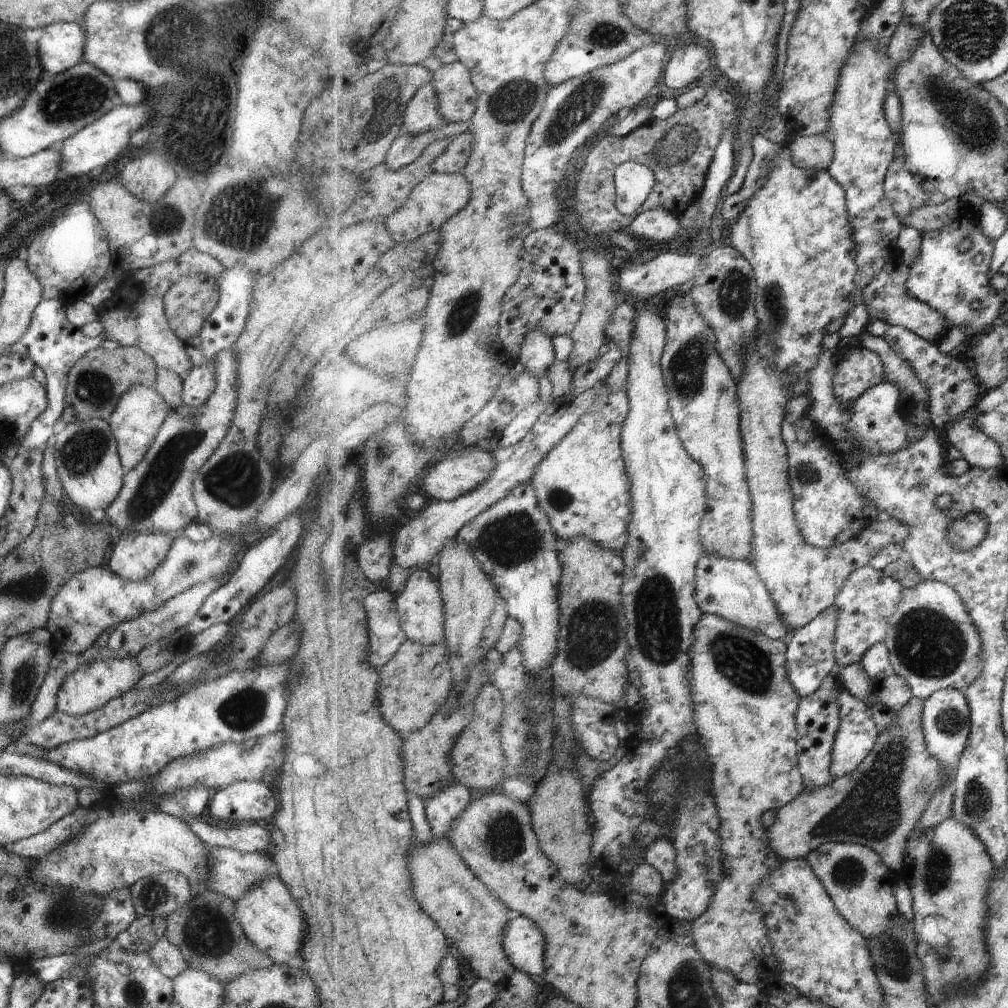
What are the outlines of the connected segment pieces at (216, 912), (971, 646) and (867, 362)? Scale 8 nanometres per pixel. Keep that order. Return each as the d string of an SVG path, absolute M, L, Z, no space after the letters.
M206 890L193 894L183 906L164 917L163 937L179 950L187 967L209 974L222 985L247 970L259 969L264 956L241 931L233 916L233 904L229 898Z
M924 580L915 588L902 590L899 610L891 618L884 644L890 652L890 662L896 674L907 680L914 696L925 701L942 689L955 688L965 692L983 674L982 662L979 658L983 653L983 644L979 630L971 619L961 596L945 582Z
M858 347L854 352L843 354L834 374L835 398L843 404L855 404L873 386L885 379L885 364L877 352Z

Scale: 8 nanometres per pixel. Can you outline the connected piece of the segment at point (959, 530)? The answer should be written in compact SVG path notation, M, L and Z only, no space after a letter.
M971 512L965 520L957 520L953 526L949 526L949 542L955 546L957 552L969 552L985 542L985 536L989 532L989 526L981 514Z

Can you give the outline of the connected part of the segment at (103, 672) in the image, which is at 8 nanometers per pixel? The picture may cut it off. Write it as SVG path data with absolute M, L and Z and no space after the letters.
M135 656L98 659L87 662L87 664L81 664L81 666L77 666L77 670L73 670L65 676L62 686L57 690L55 696L55 708L70 716L80 716L97 710L107 700L120 696L123 692L133 688L141 675L143 672L141 672Z

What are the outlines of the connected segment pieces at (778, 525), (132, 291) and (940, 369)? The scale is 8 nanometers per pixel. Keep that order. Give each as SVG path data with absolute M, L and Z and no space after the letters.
M757 339L751 340L745 348L745 369L741 380L736 384L740 402L740 430L747 460L747 477L754 503L755 550L753 564L773 598L773 602L779 610L779 616L790 630L794 631L803 629L814 622L815 618L818 618L825 610L831 609L835 605L839 592L847 582L847 578L855 570L859 570L861 566L868 566L869 562L873 560L873 556L887 544L901 545L909 532L907 532L907 526L901 524L897 518L884 517L879 520L879 524L871 524L857 538L853 538L851 542L845 542L841 546L818 548L807 542L797 523L797 516L795 516L795 498L793 498L793 488L790 484L789 456L787 456L787 446L785 446L782 436L782 425L787 414L786 408L789 400L793 398L795 382L789 372L779 372L773 366L769 366L767 360L763 360L763 356L757 350Z
M190 247L176 258L127 274L117 284L116 295L112 295L107 302L103 302L103 306L97 308L102 335L105 340L117 342L121 346L139 348L155 362L156 367L169 368L177 375L191 370L191 362L183 352L181 341L175 337L165 319L163 296L177 280L189 274L205 274L218 280L223 270L224 267L215 258Z
M891 325L883 338L891 346L893 352L897 352L911 364L915 376L927 384L930 390L928 404L931 420L937 429L947 434L949 427L953 426L953 422L967 416L971 412L971 408L977 404L977 398L981 398L981 386L977 386L969 368L961 360L947 356L947 353L939 349L938 343L923 339L906 327Z

